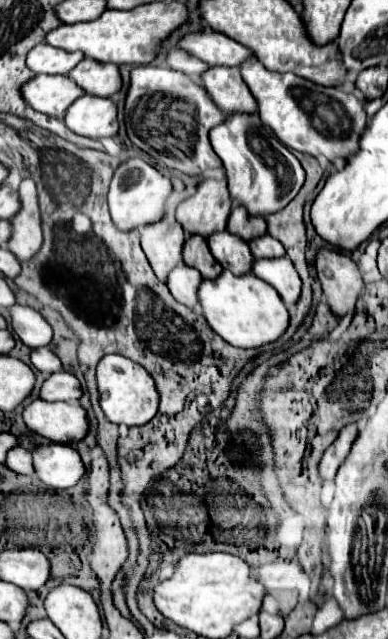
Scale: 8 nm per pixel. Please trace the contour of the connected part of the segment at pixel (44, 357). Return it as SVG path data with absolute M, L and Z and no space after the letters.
M39 347L31 351L31 363L35 369L39 369L41 373L53 373L61 369L61 361L59 357L49 349L49 347Z

